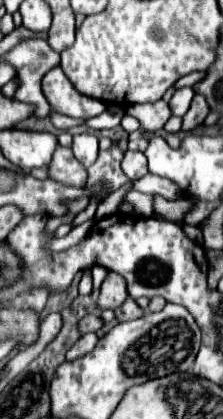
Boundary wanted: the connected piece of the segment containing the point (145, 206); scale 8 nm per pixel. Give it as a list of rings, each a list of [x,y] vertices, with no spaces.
[[[128,193],[126,201],[130,201],[134,205],[134,213],[140,217],[152,217],[154,213],[154,197],[152,195],[144,195],[144,193]]]

